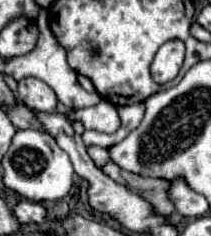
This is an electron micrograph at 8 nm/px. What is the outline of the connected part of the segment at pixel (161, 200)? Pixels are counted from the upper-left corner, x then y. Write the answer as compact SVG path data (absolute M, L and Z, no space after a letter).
M108 160L100 170L106 176L110 176L112 180L126 184L132 192L136 192L136 194L144 196L148 202L152 202L156 214L170 216L174 212L174 206L168 200L168 182L166 180L156 180L156 178L146 178L146 176L140 176L140 174L126 172L118 164L114 164L112 160Z

